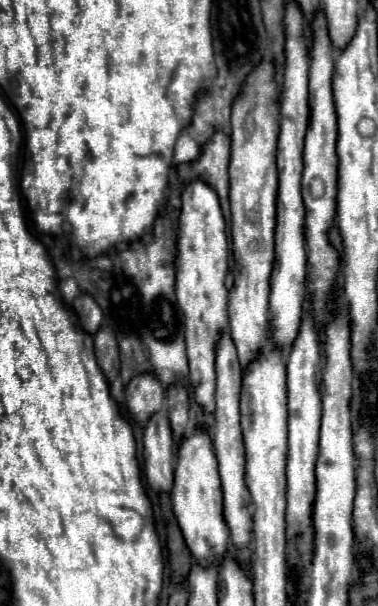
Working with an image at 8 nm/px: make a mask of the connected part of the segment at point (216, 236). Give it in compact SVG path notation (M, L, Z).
M202 180L188 184L182 192L182 210L180 210L180 230L178 230L178 262L176 262L176 298L186 318L186 350L188 350L188 366L190 366L190 386L194 392L196 404L206 414L214 412L214 360L216 346L224 332L228 332L228 290L226 290L226 274L228 274L228 240L226 240L226 222L220 210L220 202L216 192Z

